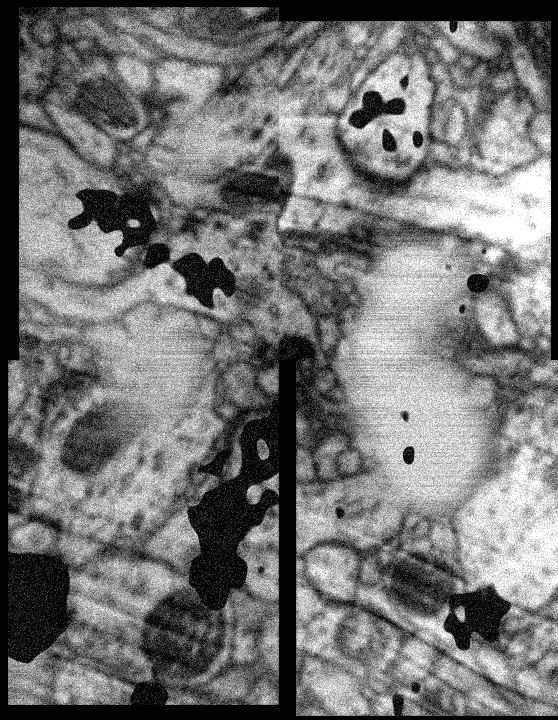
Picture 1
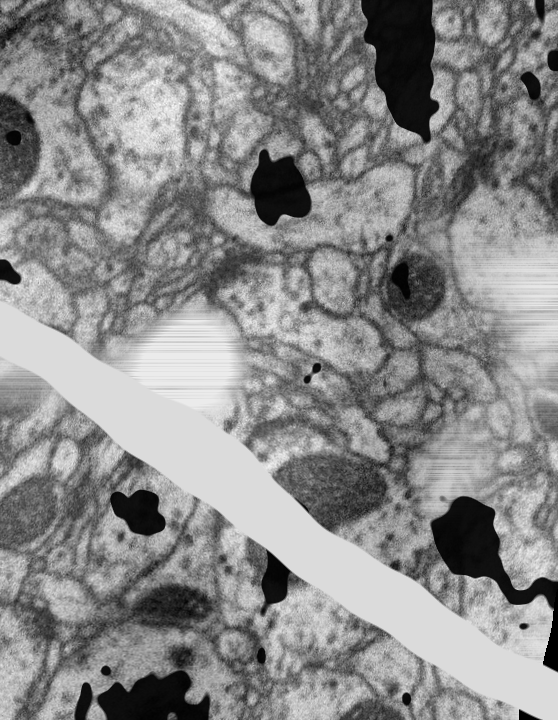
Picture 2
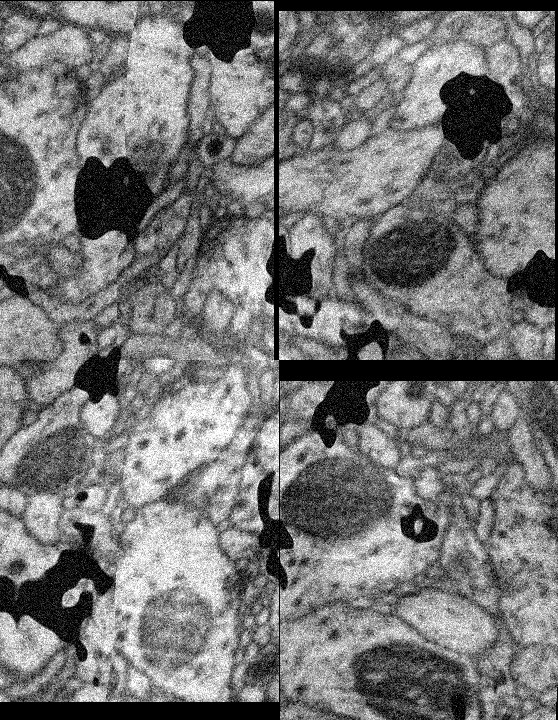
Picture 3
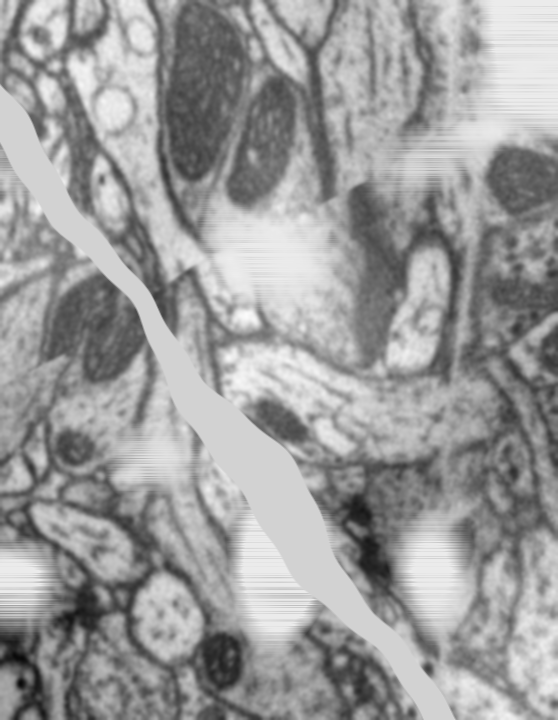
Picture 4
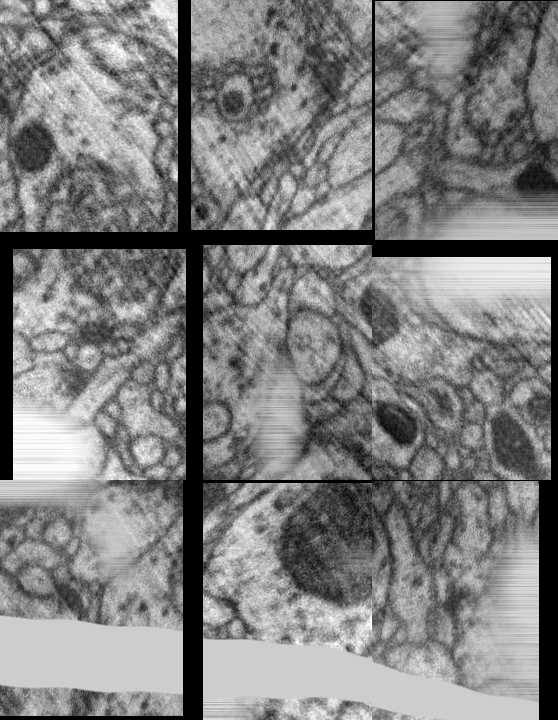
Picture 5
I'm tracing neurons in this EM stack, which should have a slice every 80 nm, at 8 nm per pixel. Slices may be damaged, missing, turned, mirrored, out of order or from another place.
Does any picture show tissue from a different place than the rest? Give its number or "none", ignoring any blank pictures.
4

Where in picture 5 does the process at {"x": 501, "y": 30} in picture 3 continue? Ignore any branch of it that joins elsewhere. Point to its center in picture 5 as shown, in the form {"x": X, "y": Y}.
{"x": 384, "y": 86}

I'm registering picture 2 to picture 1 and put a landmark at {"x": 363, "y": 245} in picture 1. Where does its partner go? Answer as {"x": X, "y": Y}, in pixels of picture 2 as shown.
{"x": 127, "y": 228}

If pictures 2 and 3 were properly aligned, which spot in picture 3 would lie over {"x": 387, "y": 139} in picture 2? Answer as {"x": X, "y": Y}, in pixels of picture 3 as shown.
{"x": 399, "y": 106}

